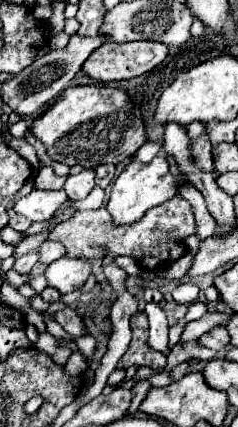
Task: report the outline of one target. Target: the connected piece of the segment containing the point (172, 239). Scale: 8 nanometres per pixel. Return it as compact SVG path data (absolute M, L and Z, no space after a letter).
M173 197L165 201L159 207L149 209L139 221L129 225L115 225L111 221L111 215L107 213L105 207L93 209L93 211L77 211L69 221L59 223L49 239L59 241L67 247L67 257L105 257L103 247L109 247L111 253L115 255L131 255L143 269L149 271L159 271L175 263L179 257L185 255L185 239L189 235L195 235L195 217L193 217L193 207L189 201L181 197Z

